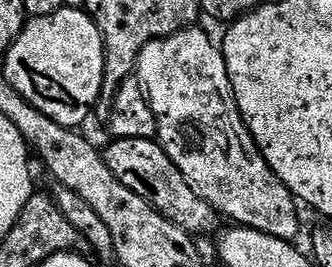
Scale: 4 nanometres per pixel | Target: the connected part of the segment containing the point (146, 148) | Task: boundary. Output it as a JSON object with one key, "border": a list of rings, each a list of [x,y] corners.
{"border":[[[114,138],[112,142],[113,144],[103,151],[104,161],[109,172],[119,181],[123,181],[123,185],[127,185],[131,193],[139,193],[139,197],[149,200],[171,222],[179,224],[190,233],[212,229],[213,222],[219,219],[218,212],[194,191],[193,186],[171,161],[171,157],[167,157],[160,143],[153,139],[118,138]]]}

